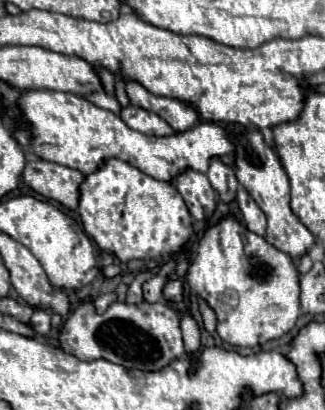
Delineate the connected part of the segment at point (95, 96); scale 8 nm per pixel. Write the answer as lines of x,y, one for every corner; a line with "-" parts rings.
101,91
101,93
91,93
87,99
93,101
97,107
109,109
109,111
113,111
113,113
119,113
119,111
121,111
121,105
117,103
117,99
111,97
111,95
107,95
107,93
103,93
103,91

